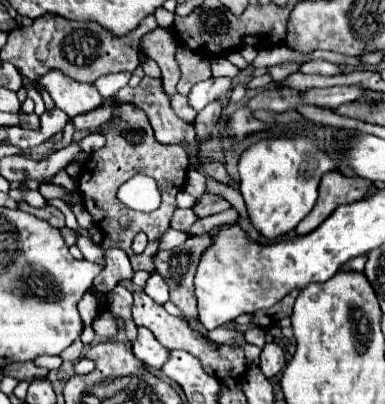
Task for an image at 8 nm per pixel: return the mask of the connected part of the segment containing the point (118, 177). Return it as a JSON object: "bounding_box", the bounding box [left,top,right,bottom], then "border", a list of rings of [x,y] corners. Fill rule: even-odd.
{"bounding_box":[77,104,189,274],"border":[[[121,104],[117,108],[117,112],[121,116],[121,124],[119,126],[103,124],[103,136],[107,138],[107,144],[101,150],[89,154],[89,158],[81,166],[81,178],[77,184],[79,184],[79,190],[83,194],[85,210],[91,214],[93,224],[99,226],[105,234],[101,248],[103,250],[121,248],[129,256],[135,272],[145,270],[145,272],[153,274],[155,272],[153,258],[157,254],[159,236],[169,228],[169,222],[171,222],[171,216],[175,210],[175,196],[179,190],[183,190],[183,184],[187,180],[189,158],[181,146],[165,146],[165,144],[157,142],[153,136],[153,130],[149,126],[147,114],[143,114],[143,110],[139,110],[137,106]],[[137,172],[155,178],[159,184],[159,190],[161,190],[163,202],[157,210],[153,210],[149,214],[135,212],[135,210],[127,208],[125,204],[121,204],[117,198],[119,186],[125,184],[129,178],[133,178]],[[139,232],[145,232],[149,236],[149,244],[147,244],[147,252],[133,256],[131,240]]]}

